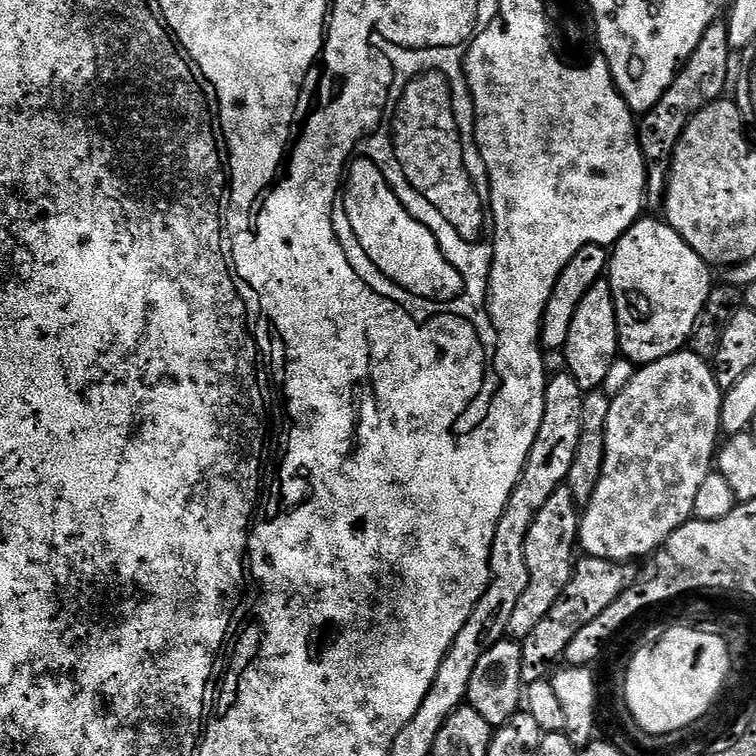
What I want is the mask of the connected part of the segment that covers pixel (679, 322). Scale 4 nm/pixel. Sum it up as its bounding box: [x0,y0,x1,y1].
[606,218,714,366]

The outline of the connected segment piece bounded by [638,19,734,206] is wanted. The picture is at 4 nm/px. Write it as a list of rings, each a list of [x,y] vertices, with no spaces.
[[[723,19],[714,21],[702,34],[702,42],[692,52],[691,58],[684,61],[684,67],[674,78],[674,82],[662,94],[659,102],[650,111],[643,113],[638,124],[640,149],[644,162],[648,166],[648,187],[646,200],[649,205],[663,205],[664,196],[668,193],[668,172],[672,155],[686,130],[686,126],[708,104],[714,104],[729,91],[728,71],[734,63],[734,49],[730,46],[730,34]]]

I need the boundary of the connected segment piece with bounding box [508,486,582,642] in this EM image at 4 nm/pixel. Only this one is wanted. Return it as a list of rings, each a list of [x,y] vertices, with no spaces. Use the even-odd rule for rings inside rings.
[[[569,488],[554,490],[546,506],[538,510],[534,522],[530,522],[530,534],[526,534],[526,570],[528,581],[522,598],[518,598],[518,606],[514,606],[514,614],[510,614],[508,636],[522,642],[550,614],[554,602],[562,598],[562,590],[572,577],[574,561],[578,556],[578,541],[580,539],[581,505],[577,504],[574,494]]]

